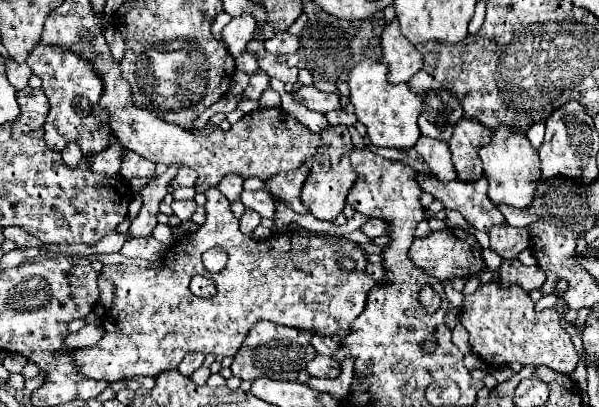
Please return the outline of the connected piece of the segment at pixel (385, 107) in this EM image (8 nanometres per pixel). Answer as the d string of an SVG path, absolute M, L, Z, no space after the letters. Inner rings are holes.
M363 59L349 73L351 103L355 107L357 119L367 127L367 137L377 147L413 147L419 139L417 117L423 111L423 95L413 93L407 83L389 83L387 65L375 59Z

